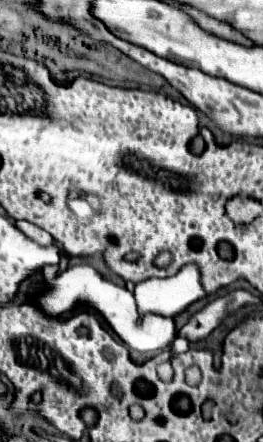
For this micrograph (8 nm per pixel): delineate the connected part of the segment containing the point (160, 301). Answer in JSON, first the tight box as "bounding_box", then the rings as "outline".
{"bounding_box":[133,265,204,317],"outline":[[[196,265],[182,267],[176,275],[151,278],[135,285],[133,292],[141,315],[158,313],[174,317],[190,303],[204,297]]]}

